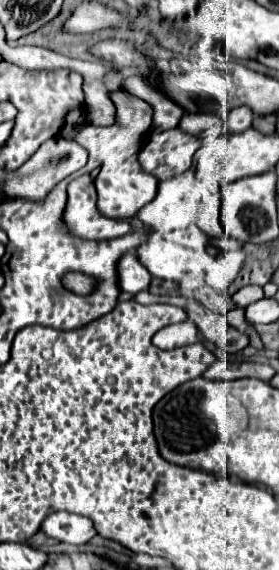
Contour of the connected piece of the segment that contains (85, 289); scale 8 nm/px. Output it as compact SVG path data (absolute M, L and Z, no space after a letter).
M69 272L63 278L63 288L67 288L69 292L75 292L75 294L81 294L81 296L91 294L95 286L97 286L97 280L93 276L87 276L87 274Z

